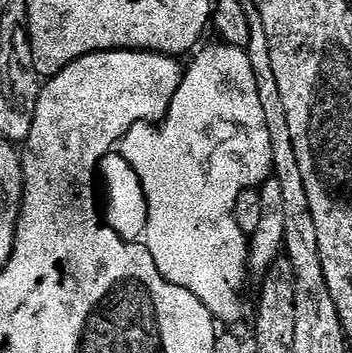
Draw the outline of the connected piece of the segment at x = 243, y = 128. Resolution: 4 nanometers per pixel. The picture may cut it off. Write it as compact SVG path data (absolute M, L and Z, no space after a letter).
M216 41L213 47L208 47L205 51L199 51L195 52L195 55L197 54L196 60L192 64L190 62L187 64L184 80L182 85L178 87L178 93L174 95L174 101L168 110L167 117L155 125L131 127L124 134L123 140L142 191L144 187L144 199L148 202L148 224L144 227L142 242L150 253L150 257L154 257L154 265L158 269L158 273L162 273L162 277L166 281L170 281L182 289L190 289L206 305L206 309L210 309L213 319L221 324L240 323L244 319L244 314L248 311L248 299L244 296L244 286L247 285L248 279L250 280L250 272L246 266L245 256L243 254L236 255L238 232L234 221L234 201L238 201L238 193L242 193L251 187L259 188L260 184L273 178L272 141L270 139L270 129L266 127L266 113L262 113L262 97L258 97L258 81L254 79L254 65L250 65L247 50L236 47L233 43Z

